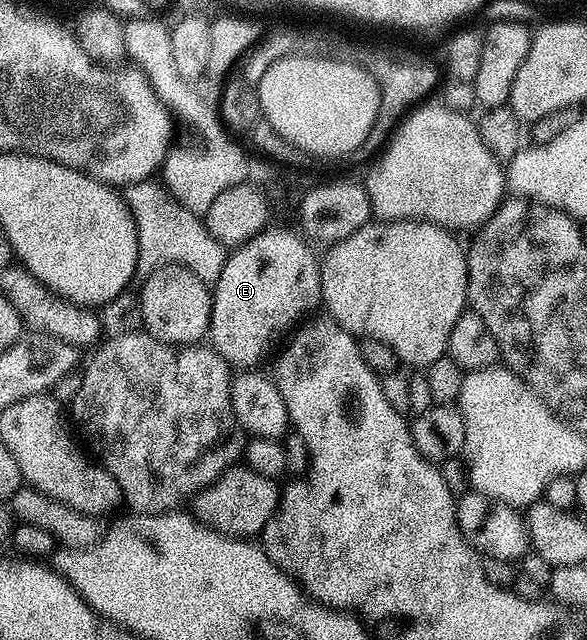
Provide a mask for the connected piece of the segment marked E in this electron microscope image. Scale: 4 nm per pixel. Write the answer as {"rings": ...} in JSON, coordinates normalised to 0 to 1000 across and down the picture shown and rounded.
{"rings":[[[467,353],[431,369],[412,384],[395,389],[388,395],[375,434],[363,445],[356,534],[395,575],[440,573],[440,566],[460,550],[462,539],[482,520],[487,523],[511,498],[528,492],[535,486],[530,483],[537,477],[542,480],[550,464],[543,423],[547,409],[540,397],[537,403],[535,394],[521,384],[525,380],[508,364],[503,367],[496,359],[480,359],[479,355]]]}

